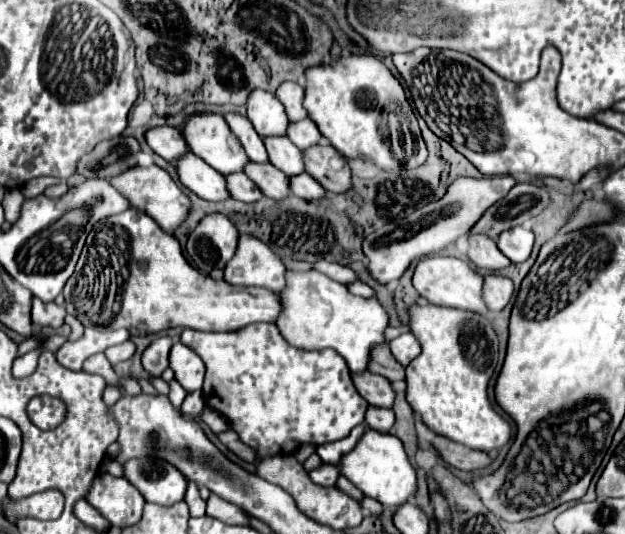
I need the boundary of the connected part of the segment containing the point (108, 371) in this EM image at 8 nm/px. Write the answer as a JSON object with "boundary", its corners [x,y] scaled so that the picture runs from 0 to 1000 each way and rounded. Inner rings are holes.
{"boundary":[[[155,661],[155,665],[146,665],[136,680],[133,680],[133,695],[142,695],[142,699],[152,699],[152,702],[162,702],[171,717],[187,717],[187,702],[181,695],[181,687],[174,684],[171,669],[165,661]]]}

